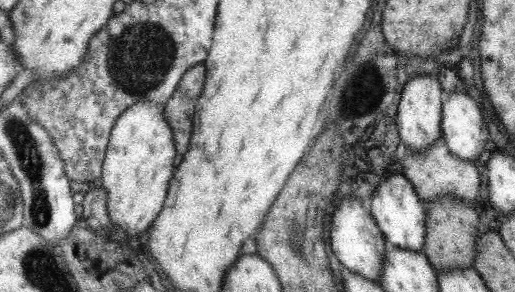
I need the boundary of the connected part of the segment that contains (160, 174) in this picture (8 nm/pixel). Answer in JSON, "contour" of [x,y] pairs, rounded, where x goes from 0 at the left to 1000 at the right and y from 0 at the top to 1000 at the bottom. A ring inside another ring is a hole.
{"contour":[[[270,349],[239,380],[217,442],[217,469],[206,517],[202,582],[198,592],[202,637],[208,644],[212,736],[245,798],[245,825],[266,832],[266,815],[285,784],[311,729],[313,688],[324,678],[328,623],[336,599],[338,476],[334,438],[318,404],[318,356],[301,349]]]}

